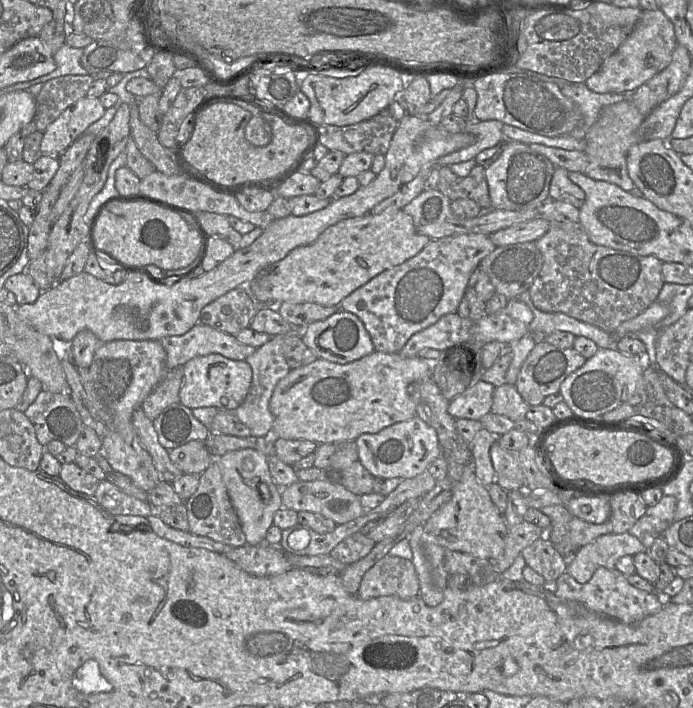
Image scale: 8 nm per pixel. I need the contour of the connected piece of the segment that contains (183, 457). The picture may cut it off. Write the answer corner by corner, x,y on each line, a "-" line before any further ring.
192,440
170,449
168,455
172,463
184,474
198,476
209,467
214,459
205,443
199,440

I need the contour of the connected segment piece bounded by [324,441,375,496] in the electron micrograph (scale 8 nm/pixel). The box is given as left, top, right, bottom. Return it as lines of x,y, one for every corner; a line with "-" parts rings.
346,441
330,444
335,444
336,448
328,470
324,470
327,471
327,479
324,480
339,482
346,489
358,496
372,493
375,477
360,462
356,442

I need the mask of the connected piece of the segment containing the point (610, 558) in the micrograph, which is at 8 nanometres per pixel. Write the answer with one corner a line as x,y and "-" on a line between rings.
630,532
610,533
598,536
591,542
579,548
567,561
567,572
579,583
588,582
599,567
614,569
616,561
624,555
635,555
645,551
642,542

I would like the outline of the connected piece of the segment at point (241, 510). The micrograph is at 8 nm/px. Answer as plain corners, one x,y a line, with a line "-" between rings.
245,448
227,452
217,459
223,482
246,536
246,542
250,545
264,543
266,533
273,525
274,514
283,507
281,488
271,477
266,456
257,450

